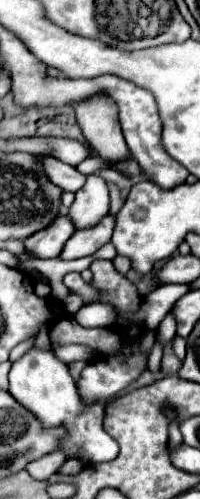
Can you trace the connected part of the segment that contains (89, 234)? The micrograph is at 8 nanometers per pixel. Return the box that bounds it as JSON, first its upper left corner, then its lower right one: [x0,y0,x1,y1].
[60,214,116,260]

